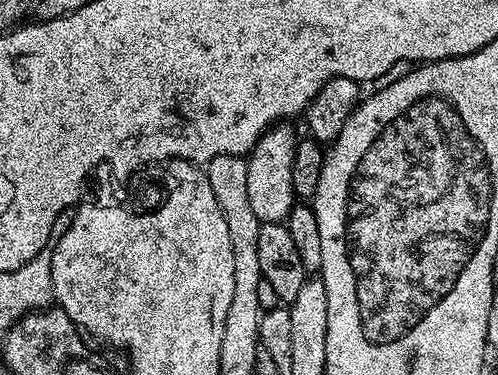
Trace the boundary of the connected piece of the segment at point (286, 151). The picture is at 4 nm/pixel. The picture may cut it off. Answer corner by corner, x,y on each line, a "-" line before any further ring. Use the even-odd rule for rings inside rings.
279,122
269,128
247,156
247,194
250,196
251,210
264,224
286,221
297,202
292,181
297,134
289,126
288,123

